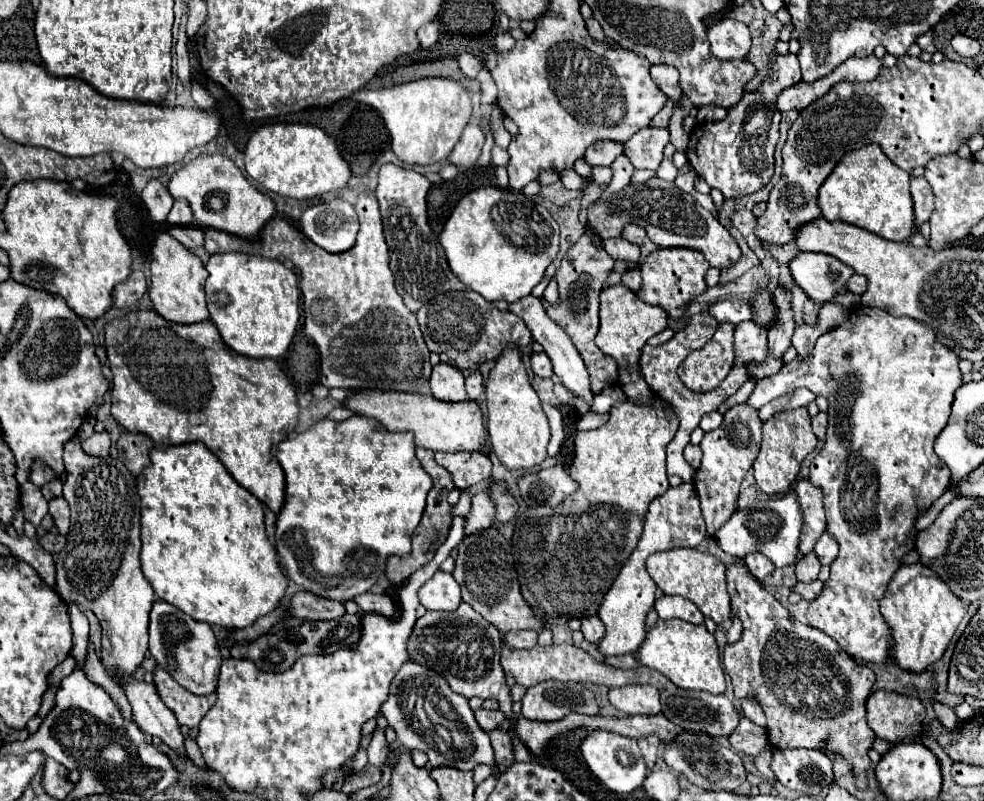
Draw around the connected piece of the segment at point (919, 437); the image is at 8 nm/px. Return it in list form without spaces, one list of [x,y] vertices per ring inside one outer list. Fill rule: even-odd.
[[[857,307],[841,327],[817,339],[815,349],[807,359],[797,357],[777,375],[761,379],[745,405],[759,409],[799,387],[807,387],[829,401],[827,441],[811,463],[809,481],[815,487],[821,487],[827,533],[839,543],[839,555],[831,563],[829,581],[823,585],[821,593],[809,601],[807,623],[833,637],[853,659],[885,665],[893,661],[893,635],[879,611],[879,601],[883,599],[891,577],[901,567],[901,559],[913,549],[917,519],[927,513],[949,487],[949,467],[935,455],[933,443],[947,425],[953,395],[961,387],[959,357],[937,343],[933,331],[925,323],[909,317],[893,317],[881,309]]]

